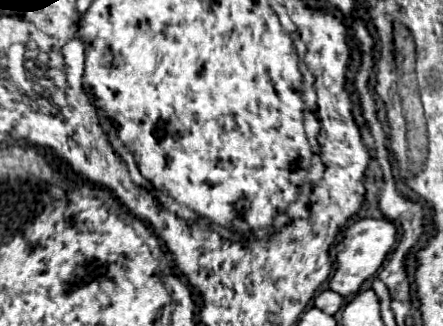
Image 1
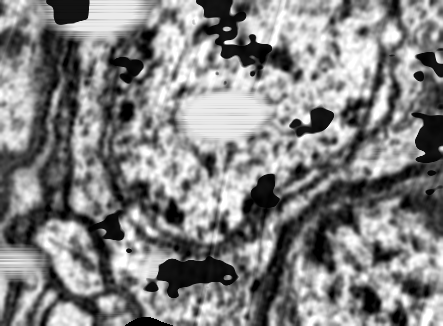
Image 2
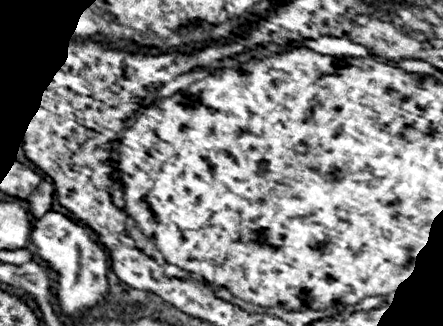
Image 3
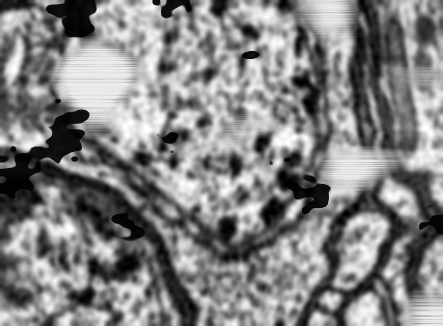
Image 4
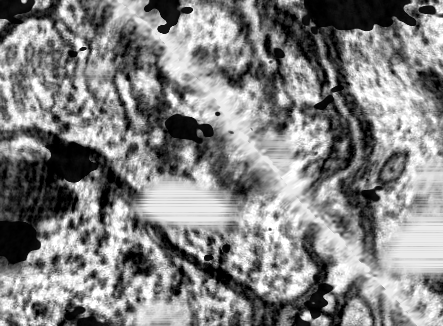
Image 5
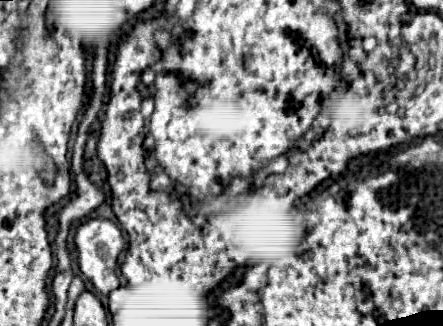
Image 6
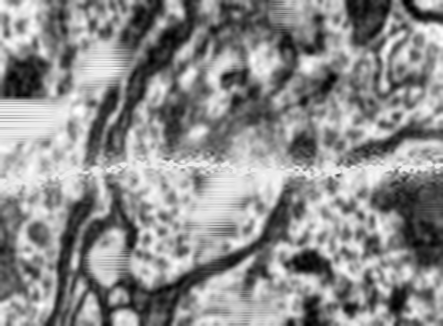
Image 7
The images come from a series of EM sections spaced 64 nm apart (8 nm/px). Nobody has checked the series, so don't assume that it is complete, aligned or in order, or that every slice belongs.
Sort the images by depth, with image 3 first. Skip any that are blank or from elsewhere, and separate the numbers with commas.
3, 2, 4, 1, 6, 5, 7

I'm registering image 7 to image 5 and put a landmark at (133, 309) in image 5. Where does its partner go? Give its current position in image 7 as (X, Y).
(311, 304)

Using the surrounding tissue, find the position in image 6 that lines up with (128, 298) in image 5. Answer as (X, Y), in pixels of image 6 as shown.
(316, 292)

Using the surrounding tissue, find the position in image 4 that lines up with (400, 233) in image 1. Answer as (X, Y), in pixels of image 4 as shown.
(389, 226)

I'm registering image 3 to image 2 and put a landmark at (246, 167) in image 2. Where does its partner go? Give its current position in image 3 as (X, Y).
(221, 129)

